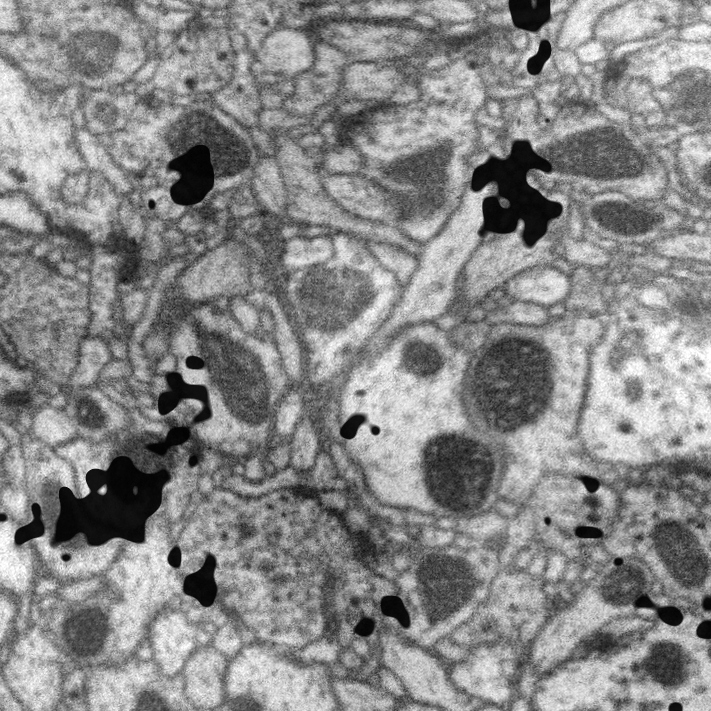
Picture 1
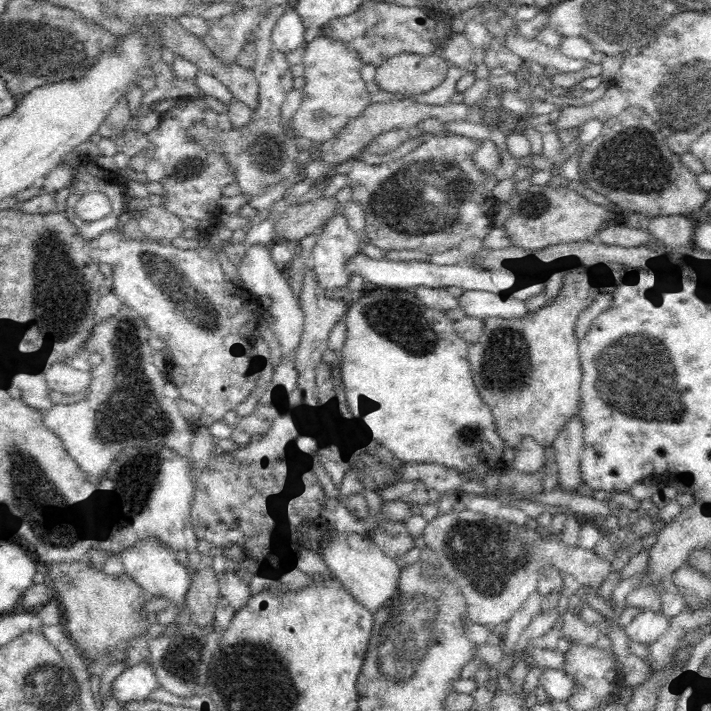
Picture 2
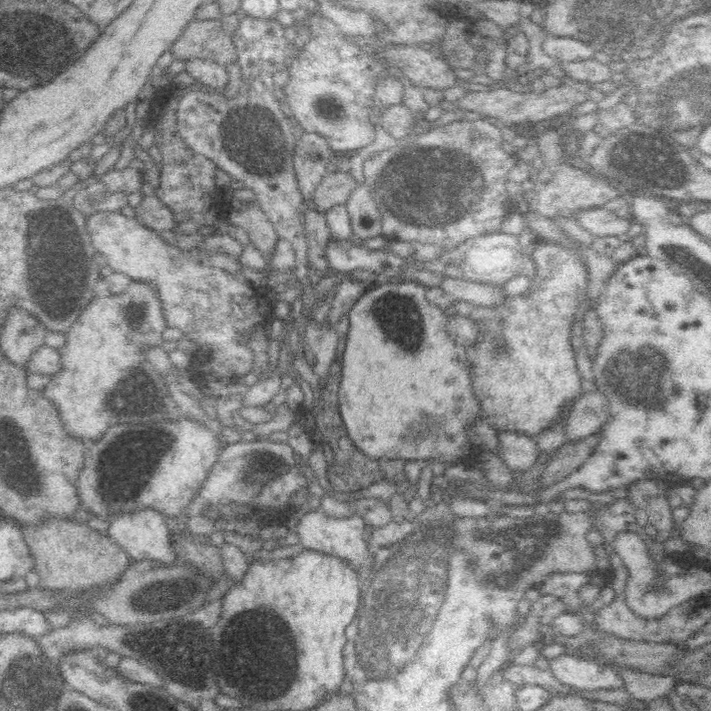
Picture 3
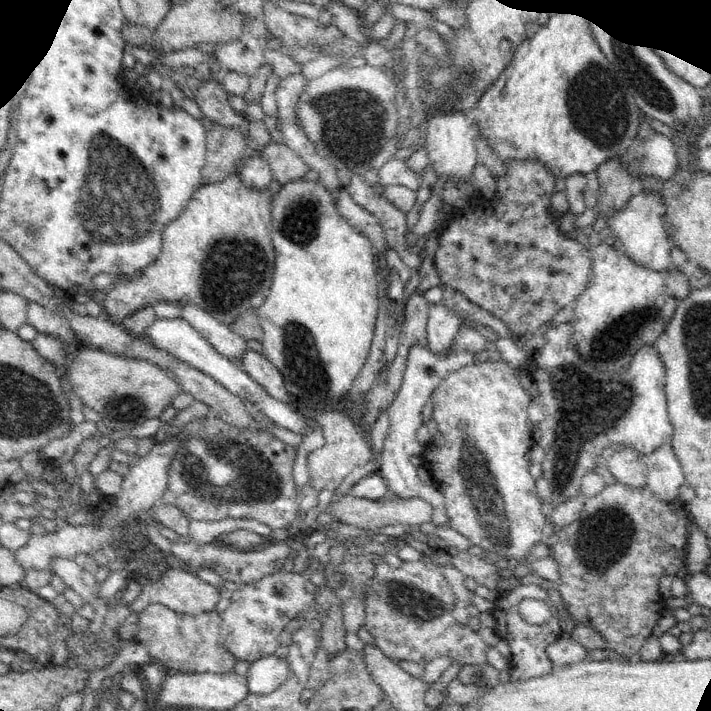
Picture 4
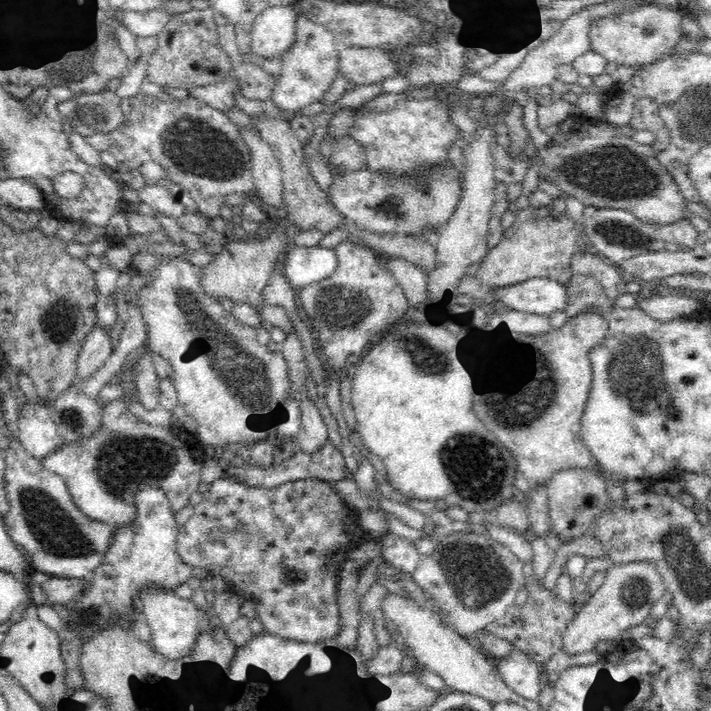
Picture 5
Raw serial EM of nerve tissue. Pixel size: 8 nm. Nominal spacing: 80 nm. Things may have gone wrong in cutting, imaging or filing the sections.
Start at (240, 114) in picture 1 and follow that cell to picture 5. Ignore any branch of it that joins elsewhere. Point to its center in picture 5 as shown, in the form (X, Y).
(219, 96)

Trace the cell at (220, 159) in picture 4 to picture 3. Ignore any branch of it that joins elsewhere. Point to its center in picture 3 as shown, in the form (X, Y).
(591, 411)

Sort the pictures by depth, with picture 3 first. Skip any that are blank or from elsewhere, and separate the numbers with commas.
3, 2, 4, 5, 1

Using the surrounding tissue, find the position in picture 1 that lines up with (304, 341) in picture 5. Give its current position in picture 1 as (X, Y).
(293, 332)

